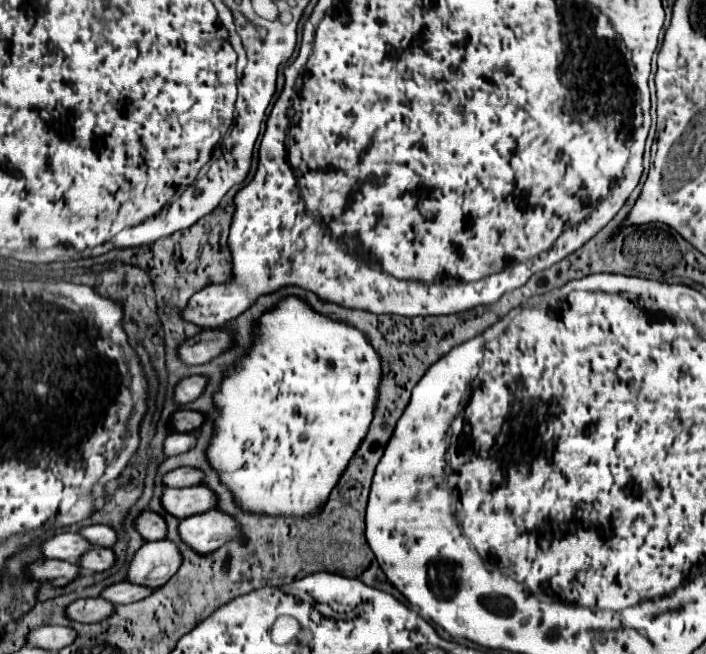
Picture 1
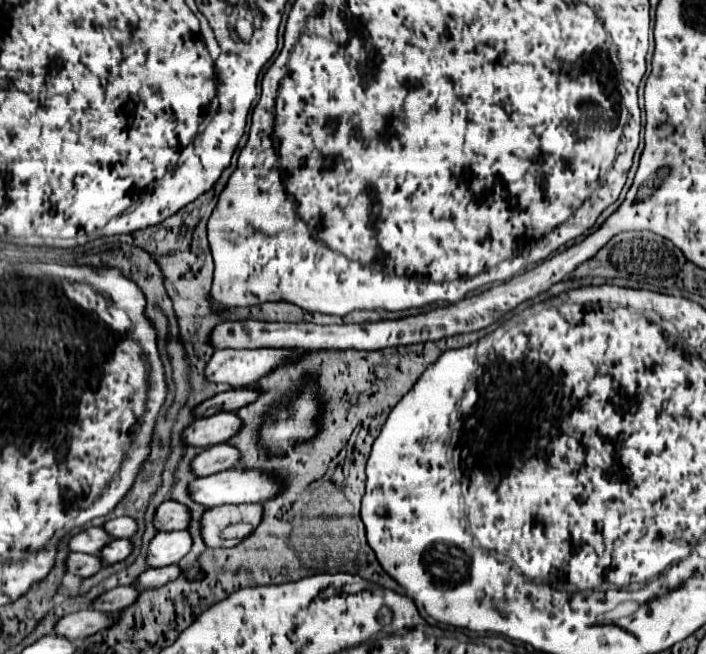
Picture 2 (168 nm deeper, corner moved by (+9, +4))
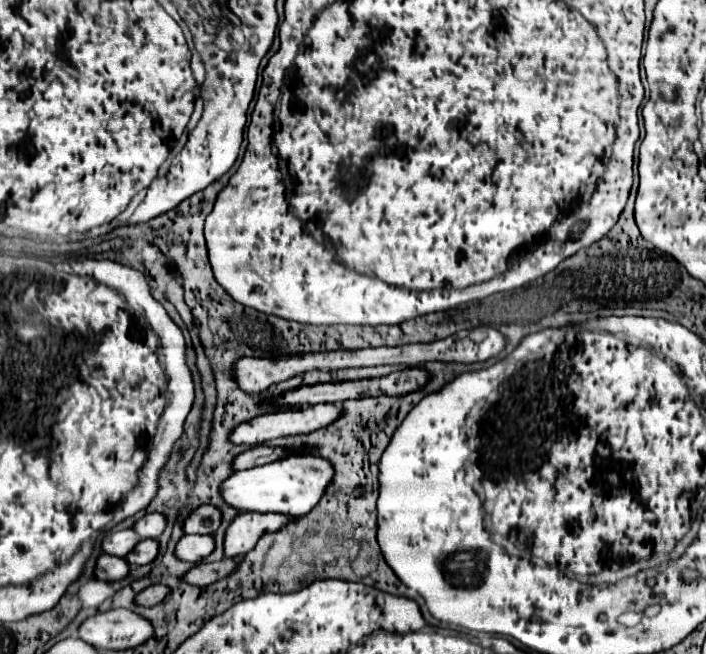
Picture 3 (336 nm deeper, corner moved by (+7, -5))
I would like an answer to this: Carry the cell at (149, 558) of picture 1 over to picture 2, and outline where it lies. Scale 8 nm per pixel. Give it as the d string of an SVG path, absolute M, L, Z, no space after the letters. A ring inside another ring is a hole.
M179 530L179 532L159 532L149 546L149 556L147 564L151 568L159 566L169 566L177 564L193 546L189 530Z

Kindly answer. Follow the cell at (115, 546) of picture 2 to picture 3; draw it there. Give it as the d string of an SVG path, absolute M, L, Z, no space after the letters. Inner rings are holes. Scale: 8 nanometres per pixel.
M145 539L145 541L137 543L137 547L125 557L125 561L129 565L147 565L157 557L157 551L159 551L157 541L155 539Z

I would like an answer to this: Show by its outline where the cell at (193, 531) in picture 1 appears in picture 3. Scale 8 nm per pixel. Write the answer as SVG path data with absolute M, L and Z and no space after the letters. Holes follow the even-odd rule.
M239 513L225 531L225 557L249 553L263 533L271 533L287 525L291 517L281 513Z

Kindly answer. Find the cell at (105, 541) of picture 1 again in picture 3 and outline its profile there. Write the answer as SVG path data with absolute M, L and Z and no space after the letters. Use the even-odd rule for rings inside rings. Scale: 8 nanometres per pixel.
M147 513L135 521L133 531L139 539L157 539L165 529L165 517L161 513Z

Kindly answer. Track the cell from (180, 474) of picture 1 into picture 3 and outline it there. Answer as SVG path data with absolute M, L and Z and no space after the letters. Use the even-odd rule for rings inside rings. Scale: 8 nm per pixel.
M259 445L259 447L247 449L241 455L237 455L237 459L233 459L233 471L243 471L243 469L259 467L259 465L265 465L265 463L271 463L271 461L281 459L283 455L285 455L283 449Z

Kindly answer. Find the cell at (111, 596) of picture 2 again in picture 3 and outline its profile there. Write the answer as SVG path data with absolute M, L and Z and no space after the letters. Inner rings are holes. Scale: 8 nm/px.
M151 585L147 589L143 589L137 597L135 597L135 605L143 605L143 607L153 607L157 603L163 601L163 597L169 593L169 589L165 585Z

